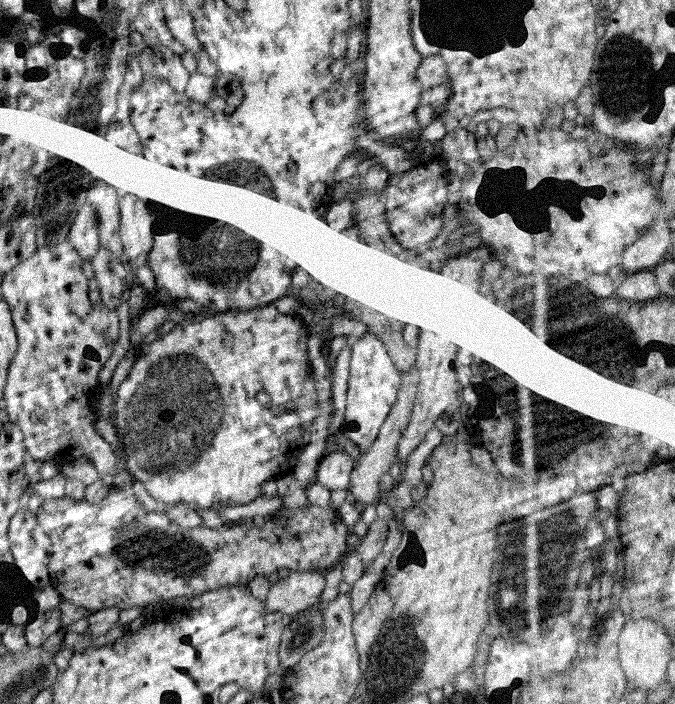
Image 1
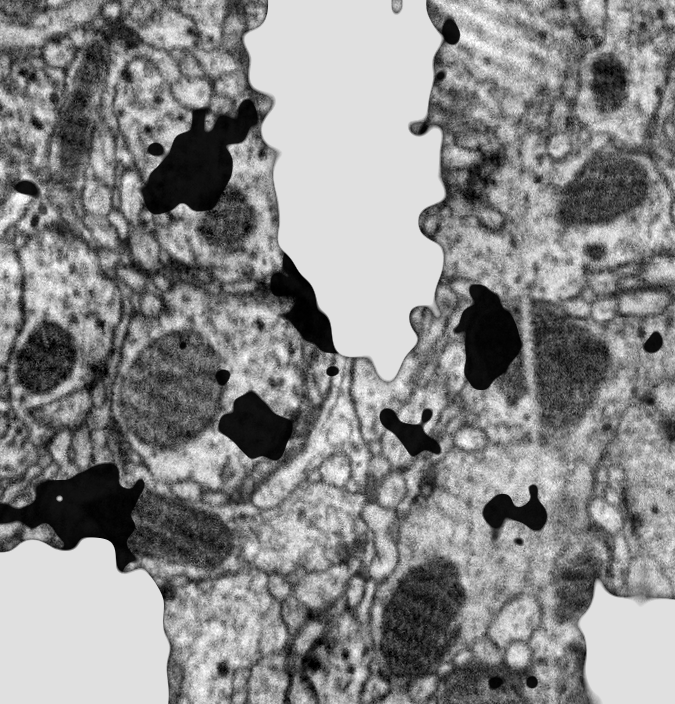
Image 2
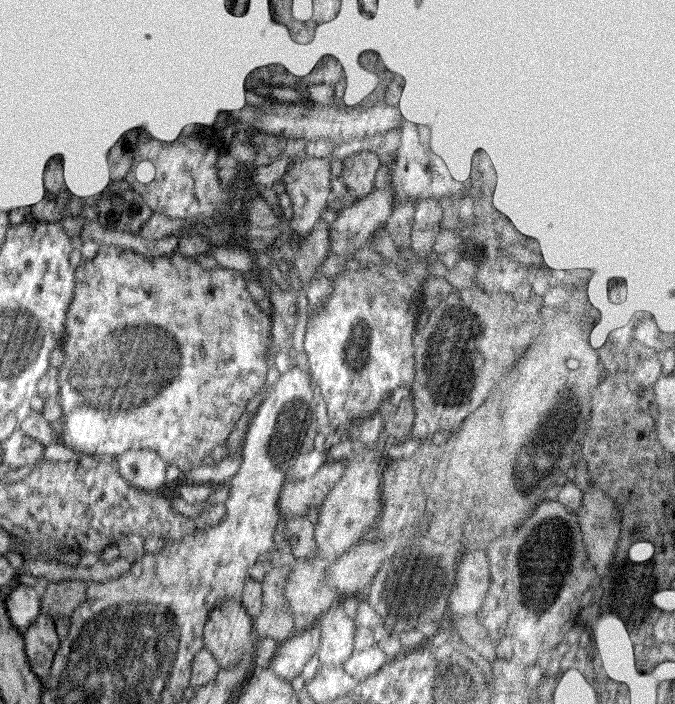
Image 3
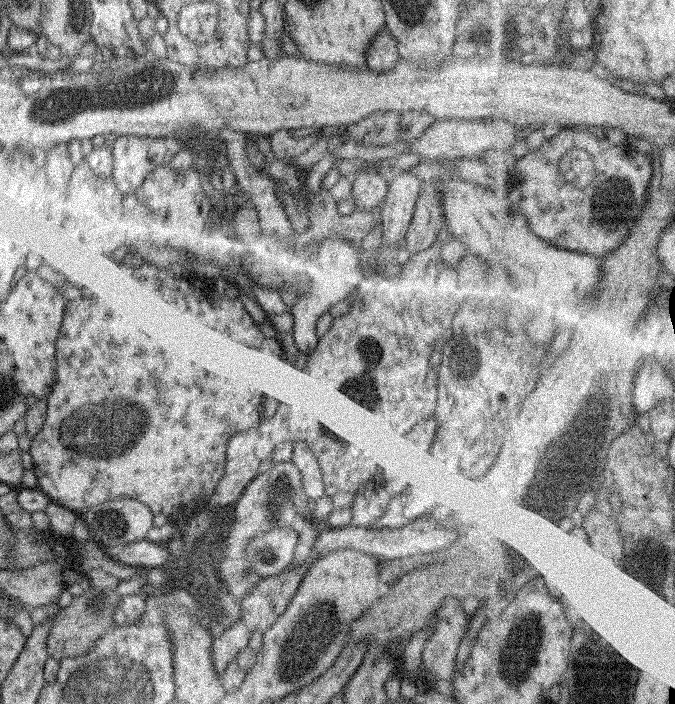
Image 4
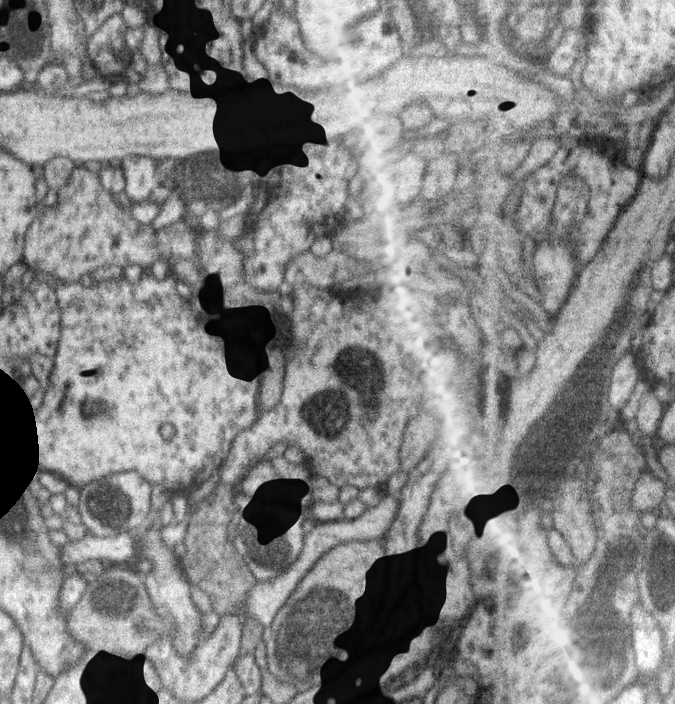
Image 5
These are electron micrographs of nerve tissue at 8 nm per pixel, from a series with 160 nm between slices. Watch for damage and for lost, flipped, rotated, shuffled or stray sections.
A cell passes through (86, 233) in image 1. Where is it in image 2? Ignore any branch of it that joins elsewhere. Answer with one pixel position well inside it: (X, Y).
(96, 198)

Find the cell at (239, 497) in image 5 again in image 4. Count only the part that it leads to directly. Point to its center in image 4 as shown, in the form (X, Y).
(270, 554)

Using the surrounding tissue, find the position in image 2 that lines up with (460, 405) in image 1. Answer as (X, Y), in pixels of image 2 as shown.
(465, 389)

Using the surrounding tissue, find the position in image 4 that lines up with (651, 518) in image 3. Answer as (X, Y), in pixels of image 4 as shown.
(660, 569)

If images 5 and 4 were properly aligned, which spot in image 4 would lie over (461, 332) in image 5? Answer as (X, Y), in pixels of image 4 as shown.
(484, 325)

